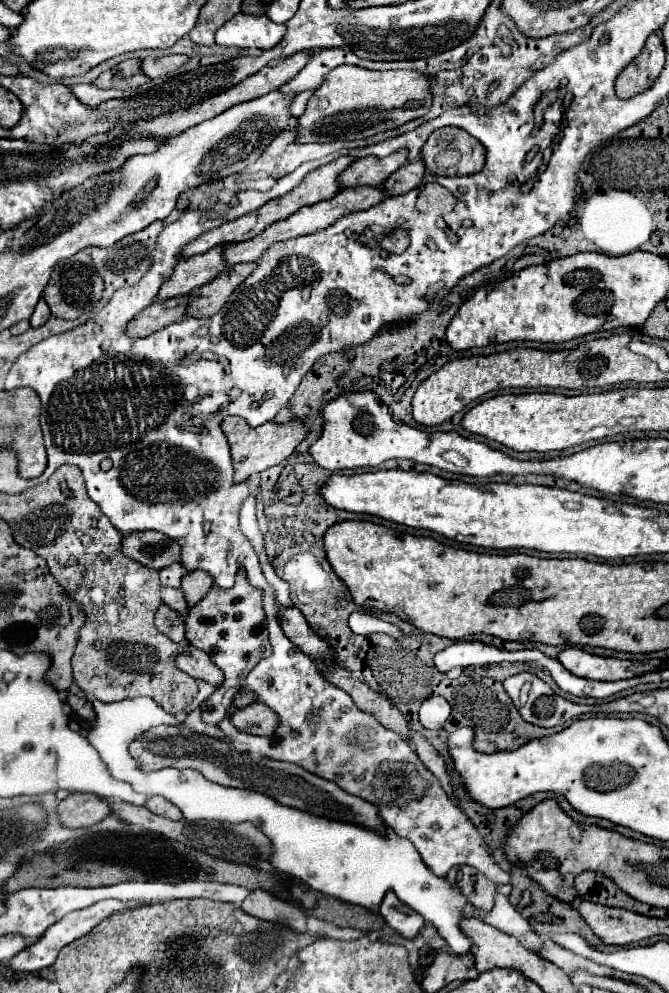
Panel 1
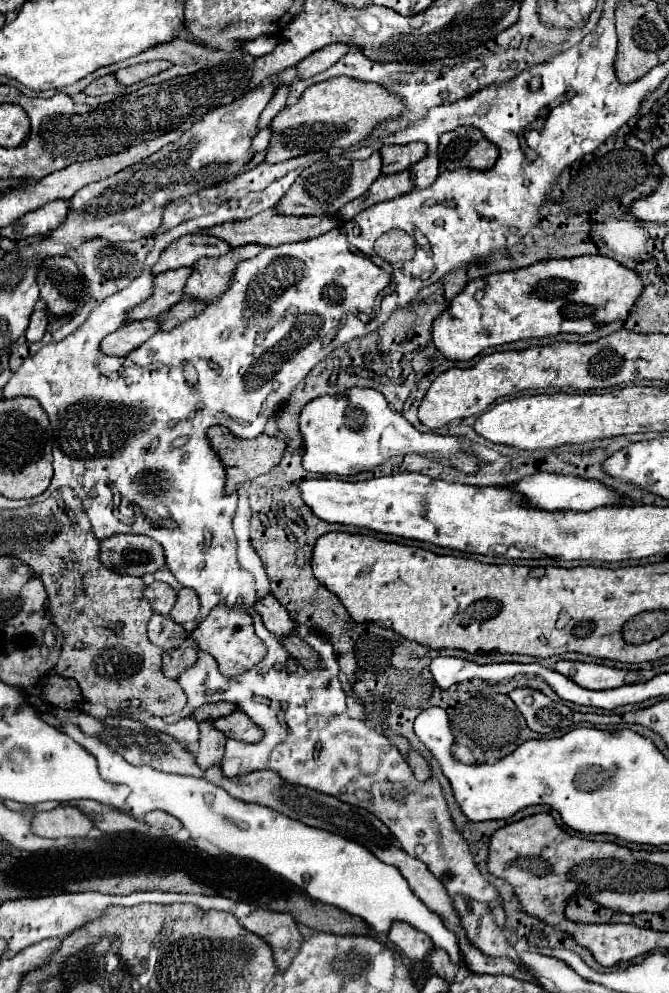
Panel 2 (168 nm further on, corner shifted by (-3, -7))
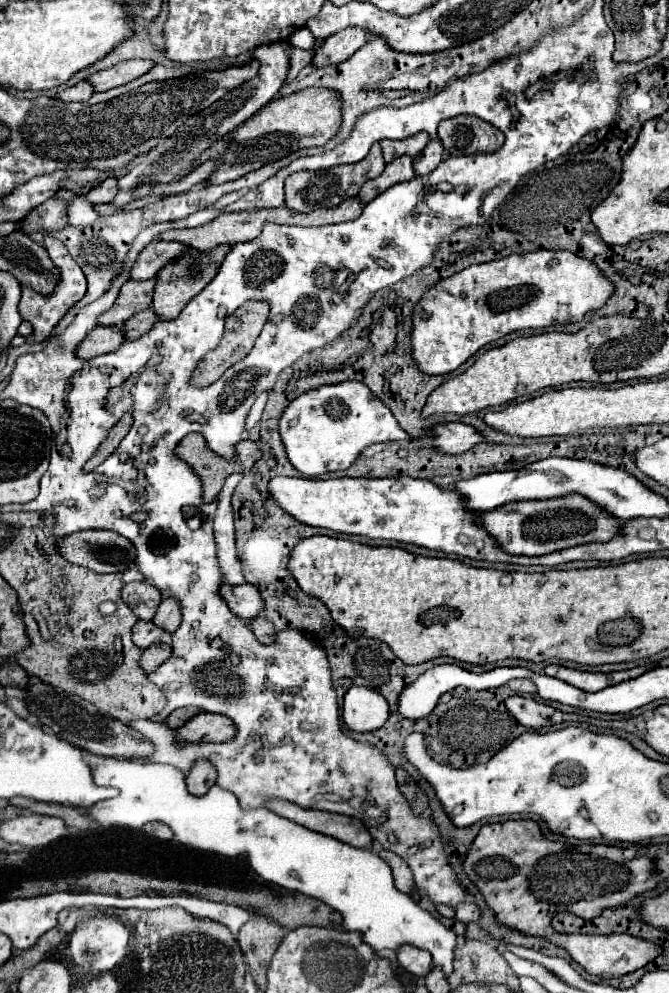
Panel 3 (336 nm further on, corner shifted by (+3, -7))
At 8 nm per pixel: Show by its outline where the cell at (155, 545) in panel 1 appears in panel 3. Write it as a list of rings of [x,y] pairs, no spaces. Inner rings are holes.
[[[106,530],[70,534],[62,538],[58,546],[68,562],[76,562],[98,574],[124,572],[136,558],[136,548],[128,538]]]

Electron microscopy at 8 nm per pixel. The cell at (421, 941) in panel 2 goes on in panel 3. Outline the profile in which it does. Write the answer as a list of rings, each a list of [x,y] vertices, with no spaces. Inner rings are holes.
[[[410,944],[400,946],[396,952],[398,952],[400,966],[404,966],[414,976],[426,976],[430,972],[430,968],[432,968],[430,952],[416,948],[416,946],[410,946]]]

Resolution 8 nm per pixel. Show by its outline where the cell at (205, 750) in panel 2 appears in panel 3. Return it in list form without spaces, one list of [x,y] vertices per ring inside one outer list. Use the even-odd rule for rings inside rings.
[[[200,758],[194,762],[190,772],[186,774],[186,786],[192,794],[206,794],[206,790],[216,782],[216,768],[210,760]]]

